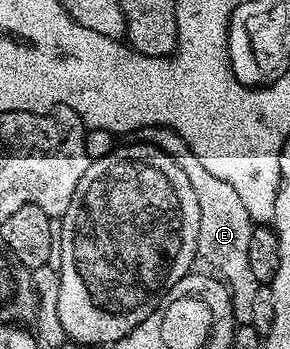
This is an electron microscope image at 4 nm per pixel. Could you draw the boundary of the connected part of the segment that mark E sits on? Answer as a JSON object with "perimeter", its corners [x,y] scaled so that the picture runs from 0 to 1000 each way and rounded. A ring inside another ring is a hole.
{"perimeter":[[[479,367],[438,381],[434,401],[445,413],[528,413],[545,430],[586,441],[586,453],[600,453],[600,464],[614,464],[617,481],[641,496],[641,510],[655,510],[655,533],[669,533],[669,559],[683,567],[690,616],[676,731],[738,768],[734,782],[779,817],[797,854],[803,926],[821,934],[866,931],[879,834],[900,819],[866,782],[859,748],[862,670],[876,636],[862,613],[848,613],[848,587],[834,582],[834,567],[821,567],[807,533],[793,533],[793,521],[766,521],[766,510],[738,510],[738,499],[724,499],[724,487],[710,487],[710,476],[683,464],[669,430],[655,430],[648,410],[631,395],[614,395],[600,372]]]}

